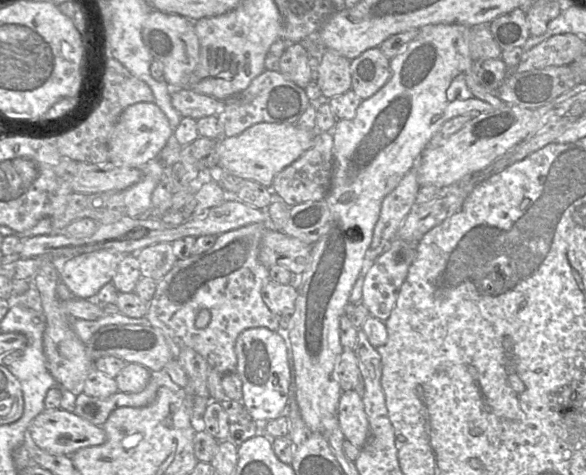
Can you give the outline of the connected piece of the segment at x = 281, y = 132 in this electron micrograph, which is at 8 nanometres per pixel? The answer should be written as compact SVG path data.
M257 123L237 136L217 140L217 164L238 178L270 188L274 177L312 146L316 133L295 124Z

